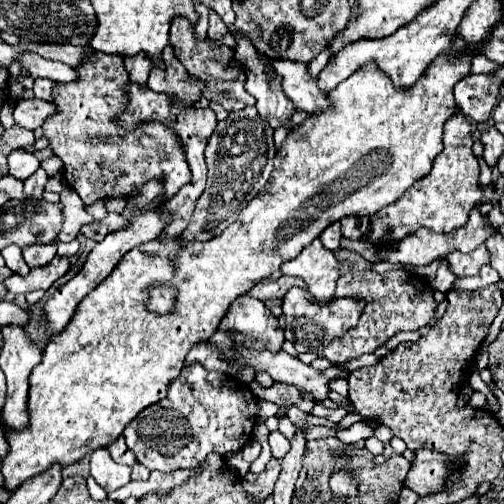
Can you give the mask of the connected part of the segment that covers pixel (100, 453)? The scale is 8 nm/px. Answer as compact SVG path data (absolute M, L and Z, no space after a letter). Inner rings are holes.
M96 449L90 457L90 475L104 491L116 491L124 487L130 481L130 471L132 467L118 465L110 457L108 449Z

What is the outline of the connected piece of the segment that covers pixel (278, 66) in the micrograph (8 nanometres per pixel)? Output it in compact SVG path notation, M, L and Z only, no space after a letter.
M272 61L272 67L276 73L282 77L282 87L286 97L302 111L308 115L314 115L326 107L330 107L328 93L320 91L316 77L308 73L306 63L296 63L296 61Z

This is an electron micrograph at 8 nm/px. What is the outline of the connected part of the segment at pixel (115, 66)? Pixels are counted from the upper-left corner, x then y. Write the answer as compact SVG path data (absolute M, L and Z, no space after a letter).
M94 53L86 65L78 67L78 75L80 81L76 83L58 83L54 89L58 113L46 119L42 127L44 135L50 139L52 151L64 163L68 187L80 195L84 205L94 205L98 199L130 199L152 179L164 183L164 201L168 201L184 183L190 183L190 169L176 135L172 135L168 157L168 153L164 155L164 149L158 149L156 153L152 145L144 147L140 137L128 139L128 133L120 131L116 125L116 115L128 105L128 73L120 55Z

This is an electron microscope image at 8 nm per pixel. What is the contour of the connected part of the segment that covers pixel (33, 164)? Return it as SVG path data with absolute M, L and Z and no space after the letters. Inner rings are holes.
M16 149L8 155L8 167L10 167L12 177L24 181L40 167L40 161L32 153L28 153L24 149Z

